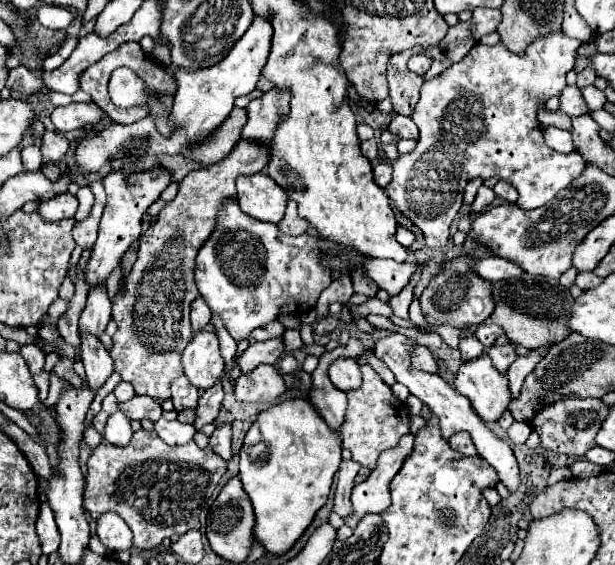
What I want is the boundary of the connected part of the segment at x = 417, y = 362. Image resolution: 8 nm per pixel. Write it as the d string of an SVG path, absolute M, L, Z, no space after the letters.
M417 345L411 353L411 365L415 369L421 369L421 371L427 371L427 373L437 373L437 363L431 355L431 351L423 345Z

